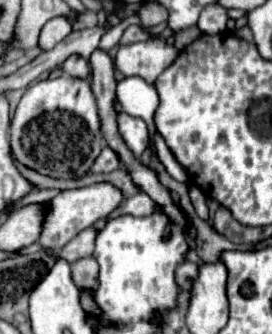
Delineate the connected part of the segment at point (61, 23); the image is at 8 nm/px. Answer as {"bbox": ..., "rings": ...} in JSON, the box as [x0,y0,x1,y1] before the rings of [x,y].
{"bbox":[40,16,72,50],"rings":[[[56,16],[52,20],[48,20],[40,32],[40,48],[42,50],[50,50],[54,48],[60,40],[64,40],[68,34],[72,32],[70,22],[64,16]]]}

